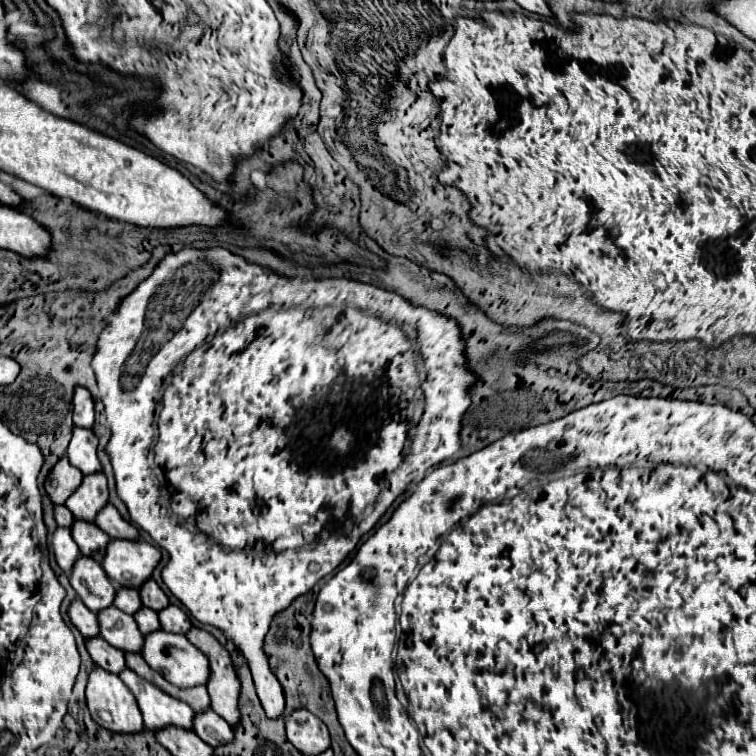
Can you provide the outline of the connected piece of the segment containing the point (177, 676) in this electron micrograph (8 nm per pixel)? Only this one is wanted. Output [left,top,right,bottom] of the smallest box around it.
[142,631,208,687]

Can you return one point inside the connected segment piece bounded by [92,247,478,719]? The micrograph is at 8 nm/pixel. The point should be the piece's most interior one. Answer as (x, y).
(234, 481)

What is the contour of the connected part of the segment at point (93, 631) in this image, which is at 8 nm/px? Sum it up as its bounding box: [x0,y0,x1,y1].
[68,599,98,637]

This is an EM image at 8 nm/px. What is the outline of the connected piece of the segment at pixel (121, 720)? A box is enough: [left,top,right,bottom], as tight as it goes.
[86,665,144,733]

